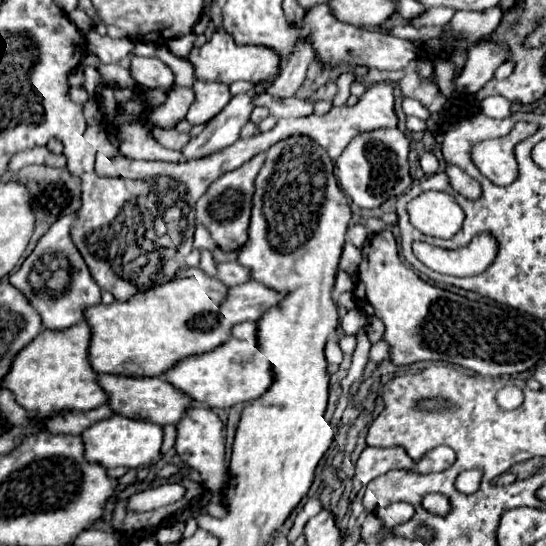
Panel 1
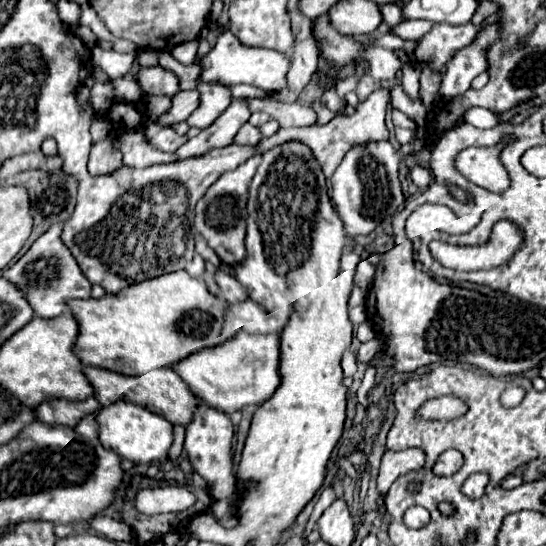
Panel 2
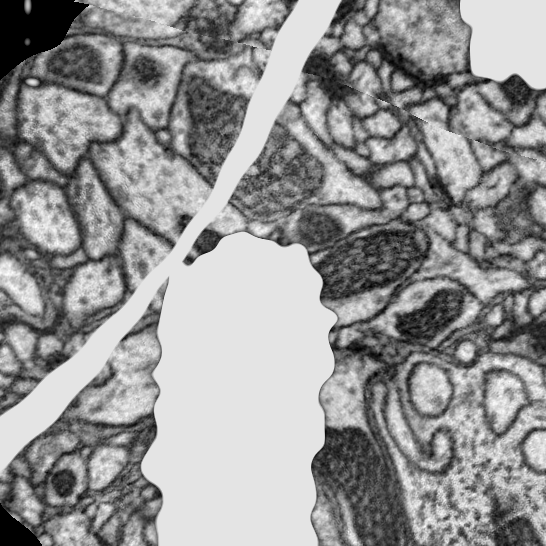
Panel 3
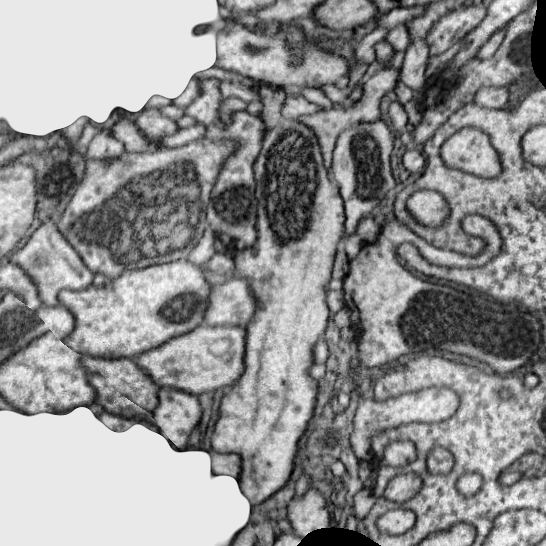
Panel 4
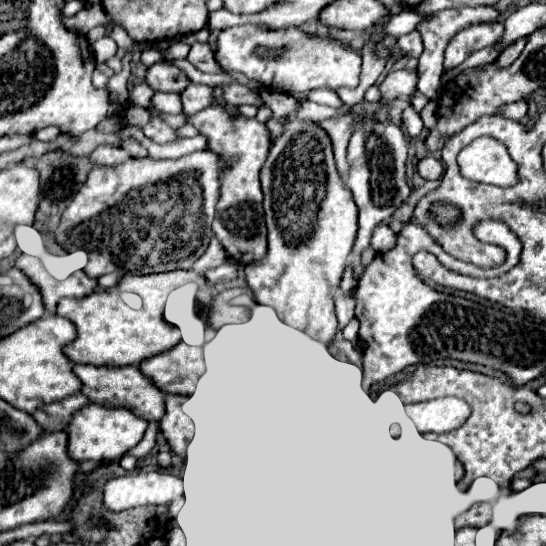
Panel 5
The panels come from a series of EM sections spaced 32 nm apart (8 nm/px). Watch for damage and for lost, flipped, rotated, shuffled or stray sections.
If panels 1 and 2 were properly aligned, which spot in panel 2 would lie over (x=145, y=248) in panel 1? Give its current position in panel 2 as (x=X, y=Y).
(x=136, y=241)

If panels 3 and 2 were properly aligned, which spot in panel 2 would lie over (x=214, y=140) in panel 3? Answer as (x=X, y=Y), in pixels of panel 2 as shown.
(x=123, y=251)

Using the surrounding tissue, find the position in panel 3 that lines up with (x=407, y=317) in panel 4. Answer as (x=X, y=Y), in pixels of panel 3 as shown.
(x=330, y=433)

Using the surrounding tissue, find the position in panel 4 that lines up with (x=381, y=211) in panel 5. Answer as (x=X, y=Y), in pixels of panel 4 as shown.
(x=366, y=203)

